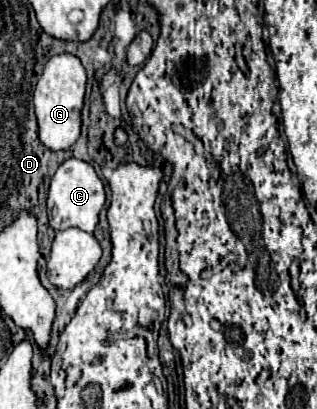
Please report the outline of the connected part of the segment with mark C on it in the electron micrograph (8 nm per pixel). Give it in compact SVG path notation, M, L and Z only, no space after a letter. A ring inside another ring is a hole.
M72 157L58 167L58 171L54 173L54 177L50 181L50 191L48 191L50 227L54 231L68 229L68 227L78 227L86 233L94 233L94 229L98 225L98 219L100 219L100 211L104 209L104 203L106 203L104 185L102 185L100 177L96 175L94 167L86 161L80 161L80 159Z

